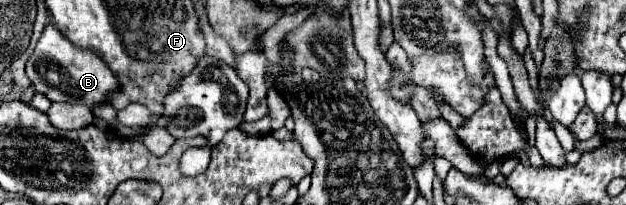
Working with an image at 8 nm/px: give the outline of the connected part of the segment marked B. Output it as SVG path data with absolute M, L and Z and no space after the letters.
M49 23L33 51L33 55L27 61L27 75L35 87L37 93L45 95L49 101L63 101L73 105L103 105L107 101L107 95L113 91L119 91L121 85L113 71L105 65L105 61L95 55L89 49L73 45L65 35L61 35L53 23Z

